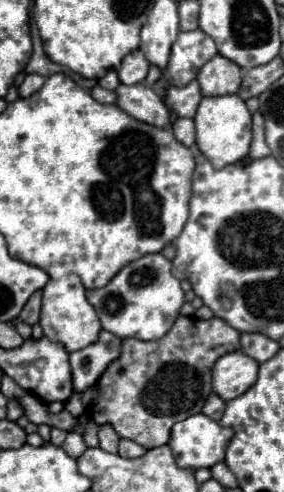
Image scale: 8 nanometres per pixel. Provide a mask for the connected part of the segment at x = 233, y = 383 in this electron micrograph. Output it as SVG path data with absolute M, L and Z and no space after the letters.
M241 350L225 354L213 366L213 392L225 402L247 392L257 380L259 364Z

